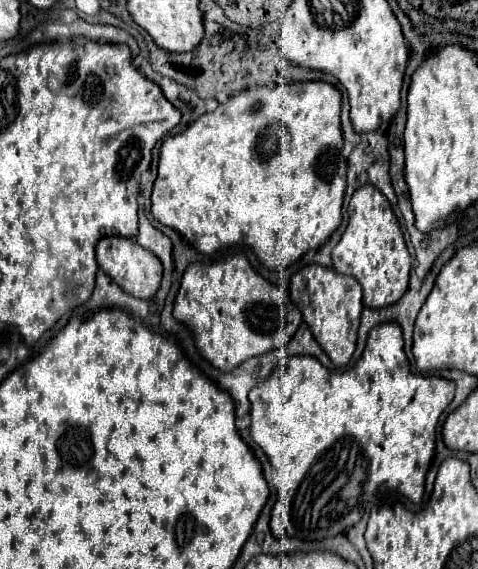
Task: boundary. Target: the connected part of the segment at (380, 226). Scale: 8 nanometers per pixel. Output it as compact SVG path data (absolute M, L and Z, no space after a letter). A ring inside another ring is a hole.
M361 186L349 202L349 224L333 248L333 268L341 274L353 276L363 286L363 304L369 308L385 308L395 304L407 290L411 256L397 216L387 198L375 186Z

